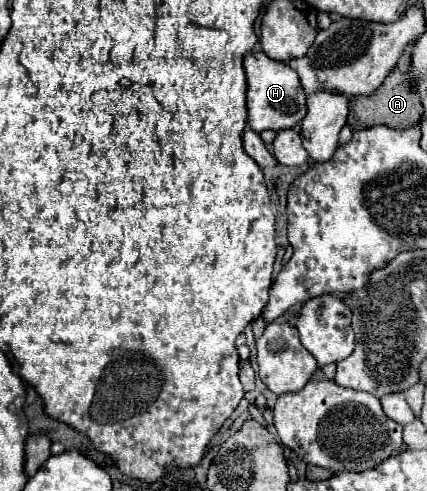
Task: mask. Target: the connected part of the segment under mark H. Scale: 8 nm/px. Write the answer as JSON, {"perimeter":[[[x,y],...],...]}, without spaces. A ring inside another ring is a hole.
{"perimeter":[[[250,52],[244,56],[244,70],[248,80],[248,126],[254,132],[294,128],[306,116],[306,94],[300,86],[298,74],[282,62],[268,58],[264,52]]]}

